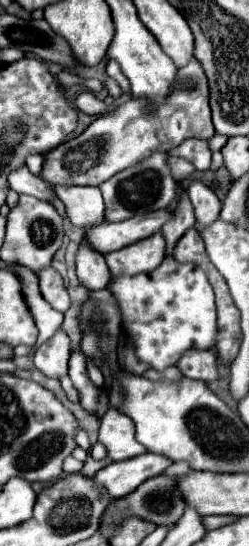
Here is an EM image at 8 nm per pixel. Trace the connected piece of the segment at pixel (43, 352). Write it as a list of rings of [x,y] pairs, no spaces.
[[[58,328],[50,340],[46,340],[36,348],[34,366],[42,370],[48,378],[60,378],[68,372],[68,358],[70,358],[70,338],[62,328]]]

